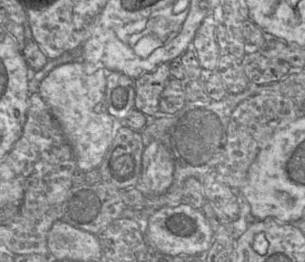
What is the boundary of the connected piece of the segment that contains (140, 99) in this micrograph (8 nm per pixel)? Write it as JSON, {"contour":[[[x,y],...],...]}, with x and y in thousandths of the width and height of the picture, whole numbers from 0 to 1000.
{"contour":[[[531,240],[446,298],[439,412],[479,447],[525,439],[521,374],[557,298],[554,240]]]}

